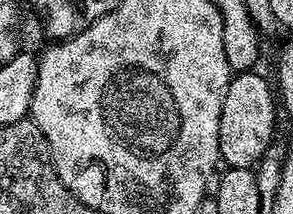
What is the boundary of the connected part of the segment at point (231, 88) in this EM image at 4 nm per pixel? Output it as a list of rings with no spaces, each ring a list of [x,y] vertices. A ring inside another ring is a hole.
[[[252,70],[232,75],[225,90],[219,123],[219,159],[227,168],[254,169],[265,150],[276,139],[277,96],[273,91],[272,81],[267,81],[257,73],[258,71]]]

